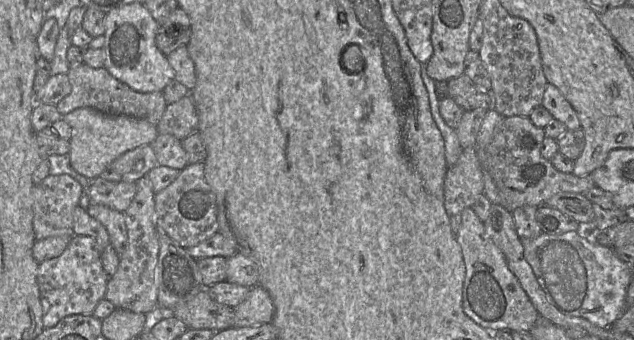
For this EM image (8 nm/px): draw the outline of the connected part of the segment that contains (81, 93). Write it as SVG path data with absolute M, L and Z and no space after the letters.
M84 63L70 65L67 76L71 84L71 92L56 105L62 116L77 108L89 107L106 114L146 119L158 125L167 106L163 92L135 91L113 77L104 67L92 68Z

